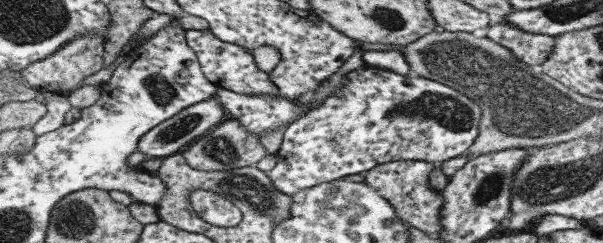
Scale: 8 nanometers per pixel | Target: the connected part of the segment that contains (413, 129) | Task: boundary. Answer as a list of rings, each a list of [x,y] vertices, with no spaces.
[[[361,67],[346,74],[346,84],[323,100],[323,104],[308,110],[284,131],[283,142],[275,153],[276,165],[267,172],[275,188],[294,195],[299,190],[314,187],[324,181],[356,175],[375,165],[391,161],[412,160],[440,164],[464,155],[478,137],[481,107],[472,99],[442,82],[422,76],[405,76],[378,67]]]

